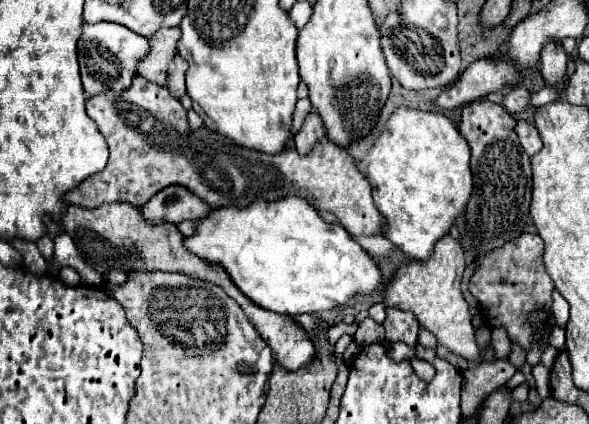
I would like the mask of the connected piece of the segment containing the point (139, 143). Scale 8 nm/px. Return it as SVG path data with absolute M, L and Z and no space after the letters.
M135 77L123 97L97 95L87 99L87 115L97 123L109 147L107 167L87 177L69 193L71 205L101 207L105 203L125 201L143 207L167 185L185 185L211 207L235 207L235 203L279 201L289 195L307 199L317 211L331 211L337 221L355 237L383 235L385 217L371 197L371 185L357 169L355 159L341 147L321 139L309 157L285 149L279 155L265 155L235 145L227 137L205 127L193 133L187 127L187 111L167 91L143 77Z

